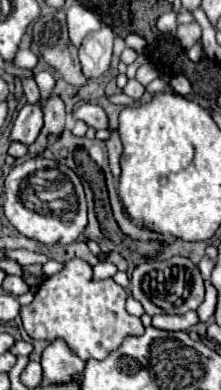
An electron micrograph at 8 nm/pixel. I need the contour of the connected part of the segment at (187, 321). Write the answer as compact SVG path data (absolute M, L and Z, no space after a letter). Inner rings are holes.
M188 311L184 315L154 315L152 325L156 329L164 331L188 331L192 325L196 325L200 319L196 311Z

